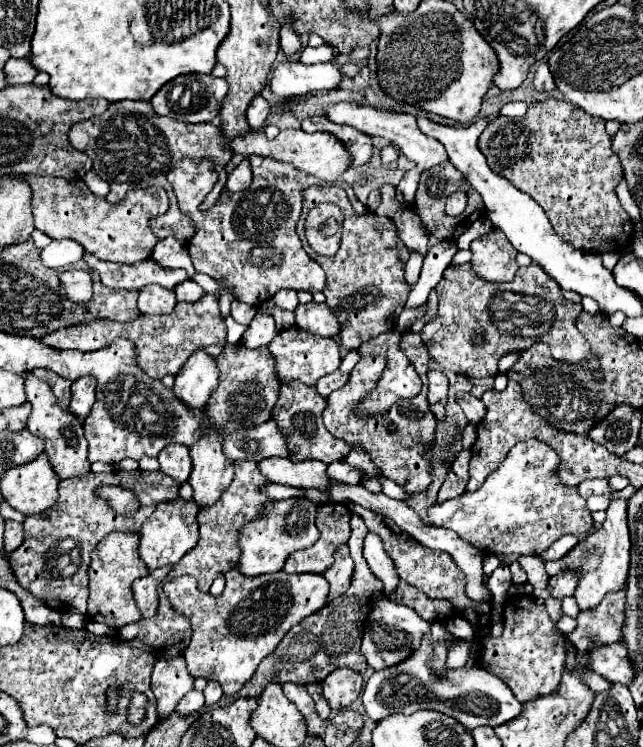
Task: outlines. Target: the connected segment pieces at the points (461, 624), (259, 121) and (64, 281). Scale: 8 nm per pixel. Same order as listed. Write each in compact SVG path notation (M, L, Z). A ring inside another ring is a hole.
M456 616L446 624L446 629L456 638L471 641L475 637L475 632L472 626L466 619L461 616Z
M258 95L256 99L252 99L252 103L248 107L248 123L250 123L250 129L258 131L264 125L264 121L268 117L268 111L270 111L270 105L268 105L268 101L262 95Z
M64 271L60 273L60 287L64 287L68 299L74 303L86 303L92 299L92 273L90 271Z

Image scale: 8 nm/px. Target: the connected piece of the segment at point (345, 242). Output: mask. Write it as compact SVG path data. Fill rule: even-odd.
M312 185L312 187L308 187L308 189L304 189L303 210L300 215L300 220L297 223L296 231L302 242L303 248L310 249L310 251L306 251L306 253L308 253L308 255L310 255L310 257L312 257L312 259L314 259L314 261L316 261L316 263L320 263L320 267L322 267L322 269L324 269L324 271L326 271L326 277L328 277L328 279L326 279L326 287L324 287L324 295L326 295L326 303L328 303L328 305L330 305L330 309L332 309L332 311L334 311L334 313L336 313L336 315L338 315L338 321L340 321L340 323L342 323L342 331L340 331L340 345L342 345L342 347L346 347L346 349L356 349L356 347L360 347L360 343L364 343L364 341L368 341L368 339L372 339L372 337L376 337L376 335L380 335L380 333L386 333L386 331L392 331L392 329L394 329L394 327L396 327L396 321L398 321L398 315L400 315L400 313L402 313L402 309L404 309L404 303L406 303L406 299L408 299L408 293L410 293L410 287L408 287L408 283L406 283L406 281L404 281L404 265L406 265L406 261L408 261L408 257L410 257L410 253L408 253L408 249L406 249L406 245L404 245L404 243L402 243L402 241L400 241L400 239L398 239L398 233L396 233L396 225L394 225L394 223L392 223L392 219L388 219L388 217L378 217L378 215L376 215L376 213L372 213L372 211L368 211L368 213L366 213L366 215L356 215L356 213L354 213L354 209L352 209L352 205L350 205L350 201L348 201L348 197L346 197L346 191L344 191L344 189L342 189L342 187L336 187L336 185L332 185L332 187L328 187L328 185L324 185L324 187L322 187L322 185ZM324 202L336 203L336 205L338 205L338 207L340 207L340 209L342 209L342 211L344 211L342 243L340 243L340 251L338 251L338 253L336 253L336 255L334 255L334 257L322 257L322 255L318 255L318 253L314 253L314 251L312 251L312 249L310 249L310 247L308 247L308 243L306 243L306 231L305 231L305 227L304 227L305 218L307 217L307 214L309 213L310 209L312 209L313 207L319 205L320 203L324 203Z

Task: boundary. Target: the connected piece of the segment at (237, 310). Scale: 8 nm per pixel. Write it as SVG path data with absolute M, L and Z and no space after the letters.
M238 299L232 301L232 317L234 317L238 323L248 325L248 323L252 321L254 313L256 313L254 307L248 307L248 305L244 305L244 303L238 303Z

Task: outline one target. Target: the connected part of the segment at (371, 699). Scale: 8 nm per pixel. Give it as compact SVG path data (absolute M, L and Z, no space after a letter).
M432 621L430 629L432 631L424 635L420 647L408 659L404 659L404 663L398 663L396 667L386 667L384 671L376 671L368 679L366 691L362 697L364 697L366 713L372 721L382 721L384 717L394 713L412 715L414 711L420 711L420 709L432 709L454 717L466 729L472 731L482 725L498 727L514 719L516 715L520 715L522 703L496 675L476 665L448 669L446 667L448 649L444 647L444 639L448 639L448 635L446 635L444 623Z

